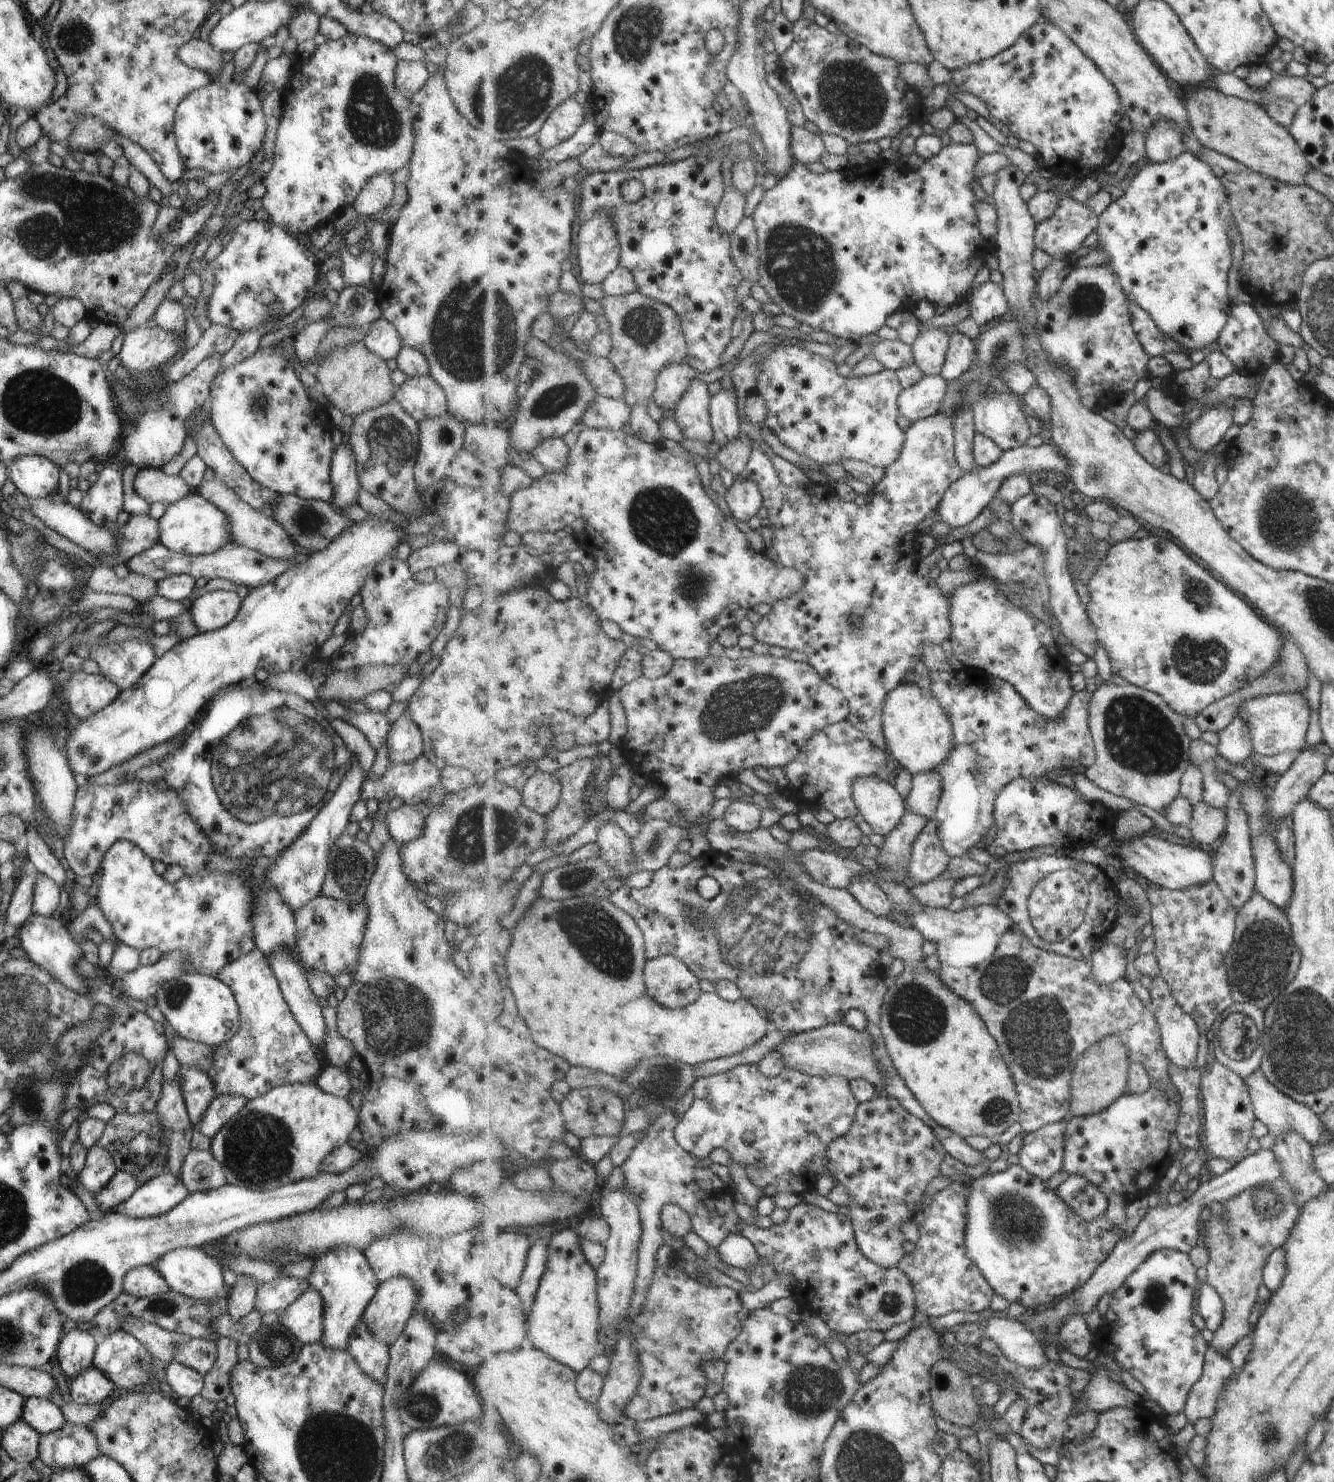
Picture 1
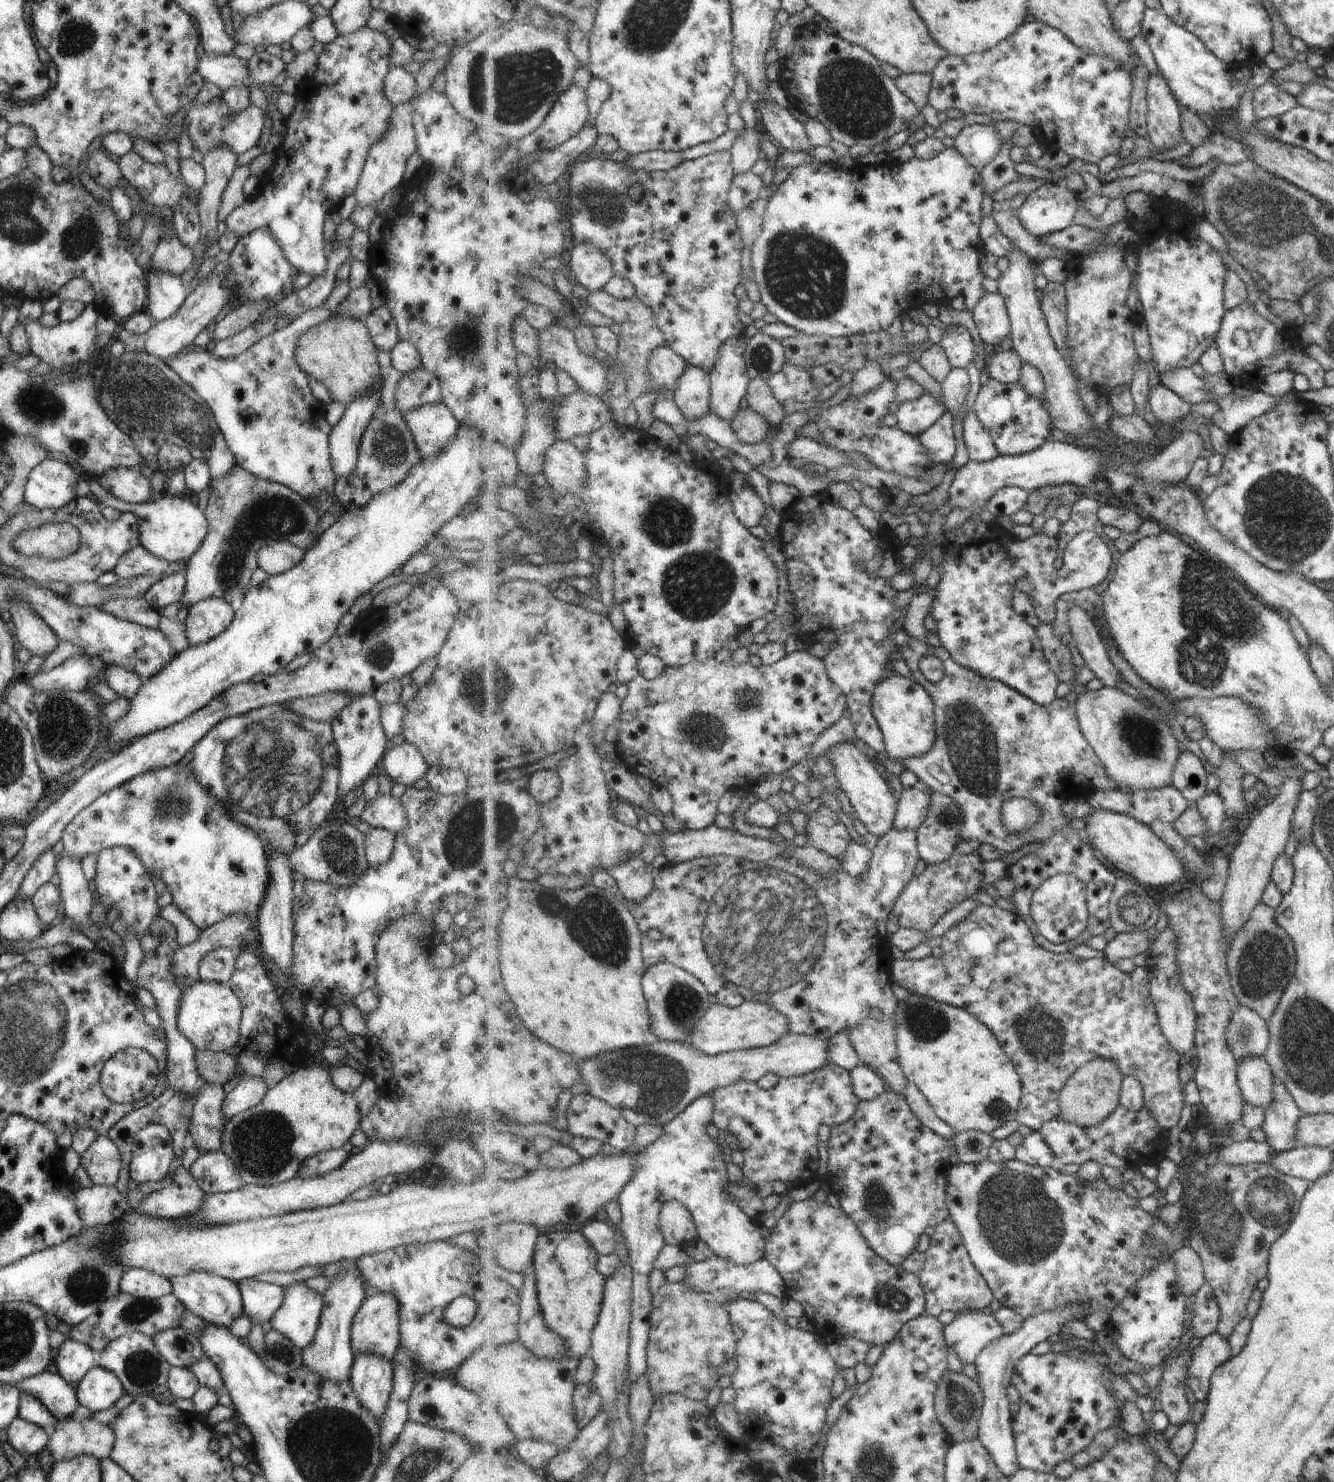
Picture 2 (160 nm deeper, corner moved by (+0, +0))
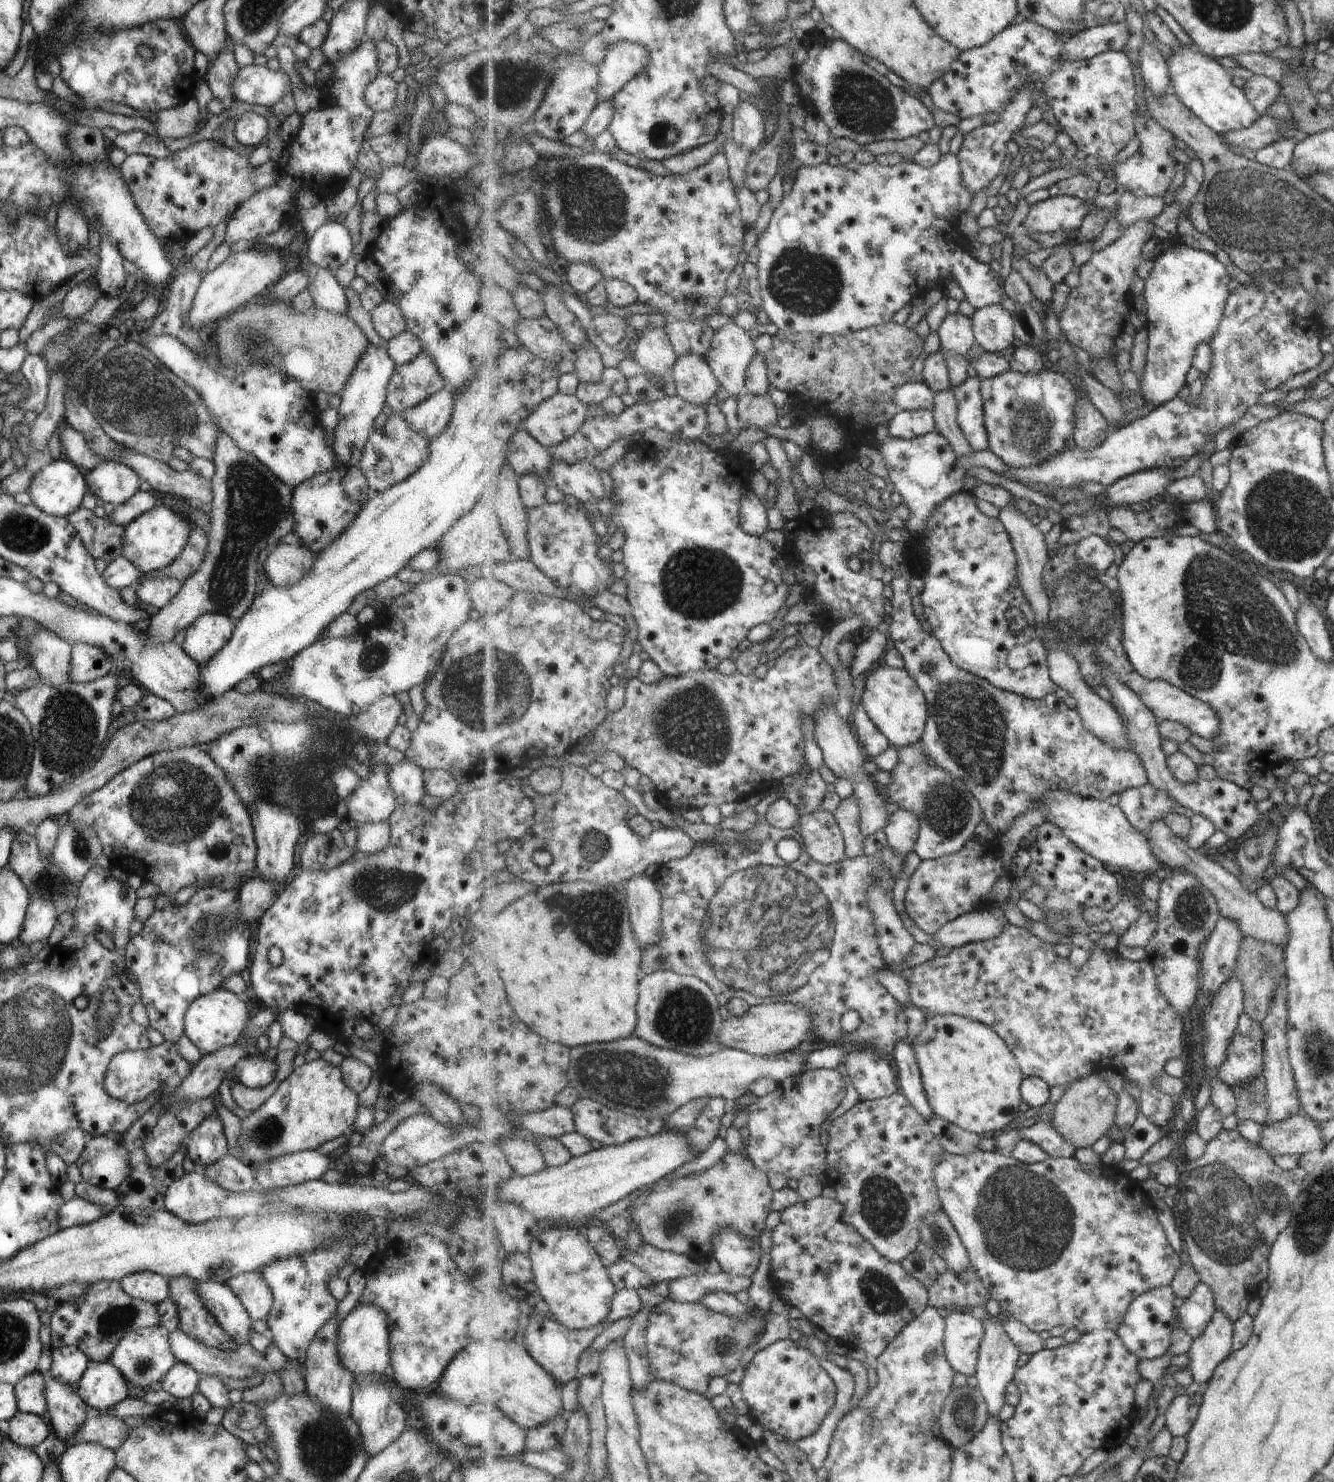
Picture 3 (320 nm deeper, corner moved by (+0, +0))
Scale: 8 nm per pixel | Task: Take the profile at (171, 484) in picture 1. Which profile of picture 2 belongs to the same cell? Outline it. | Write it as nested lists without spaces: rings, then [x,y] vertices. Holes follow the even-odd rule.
[[[135,468],[107,469],[97,476],[97,482],[116,499],[126,503],[143,503],[151,499],[150,480]]]

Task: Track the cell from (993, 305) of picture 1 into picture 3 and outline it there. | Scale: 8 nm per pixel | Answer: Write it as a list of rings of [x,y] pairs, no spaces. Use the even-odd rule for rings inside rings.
[[[991,305],[976,310],[972,316],[974,335],[983,350],[1006,354],[1017,340],[1014,316],[1002,305]]]

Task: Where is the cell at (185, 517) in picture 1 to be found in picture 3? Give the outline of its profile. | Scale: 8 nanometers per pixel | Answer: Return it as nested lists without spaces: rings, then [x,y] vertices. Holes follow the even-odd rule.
[[[159,501],[155,506],[136,516],[124,526],[121,556],[143,573],[167,566],[184,548],[192,524],[179,513]]]

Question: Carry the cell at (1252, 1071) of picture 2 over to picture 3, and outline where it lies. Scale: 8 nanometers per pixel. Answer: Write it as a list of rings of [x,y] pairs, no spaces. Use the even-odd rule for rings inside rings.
[[[1236,1032],[1231,1039],[1227,1058],[1216,1074],[1222,1082],[1232,1087],[1260,1075],[1263,1068],[1263,1042]]]

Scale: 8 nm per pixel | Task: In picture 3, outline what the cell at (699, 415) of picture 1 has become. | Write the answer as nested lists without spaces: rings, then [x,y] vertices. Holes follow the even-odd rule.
[[[684,354],[678,357],[672,378],[677,395],[694,405],[705,405],[721,388],[705,357]]]

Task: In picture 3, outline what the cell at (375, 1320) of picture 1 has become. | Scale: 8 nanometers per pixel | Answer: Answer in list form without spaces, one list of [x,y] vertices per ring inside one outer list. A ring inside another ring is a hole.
[[[356,1304],[341,1321],[335,1335],[335,1352],[344,1366],[354,1376],[373,1373],[381,1376],[389,1371],[388,1334],[384,1313],[375,1305]]]

